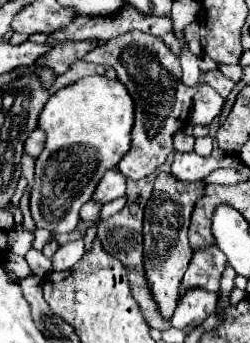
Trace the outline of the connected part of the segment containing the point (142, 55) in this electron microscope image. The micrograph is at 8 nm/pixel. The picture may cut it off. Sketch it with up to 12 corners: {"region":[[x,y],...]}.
{"region":[[125,32],[83,56],[135,100],[117,164],[141,180],[173,152],[199,86],[157,36]]}

